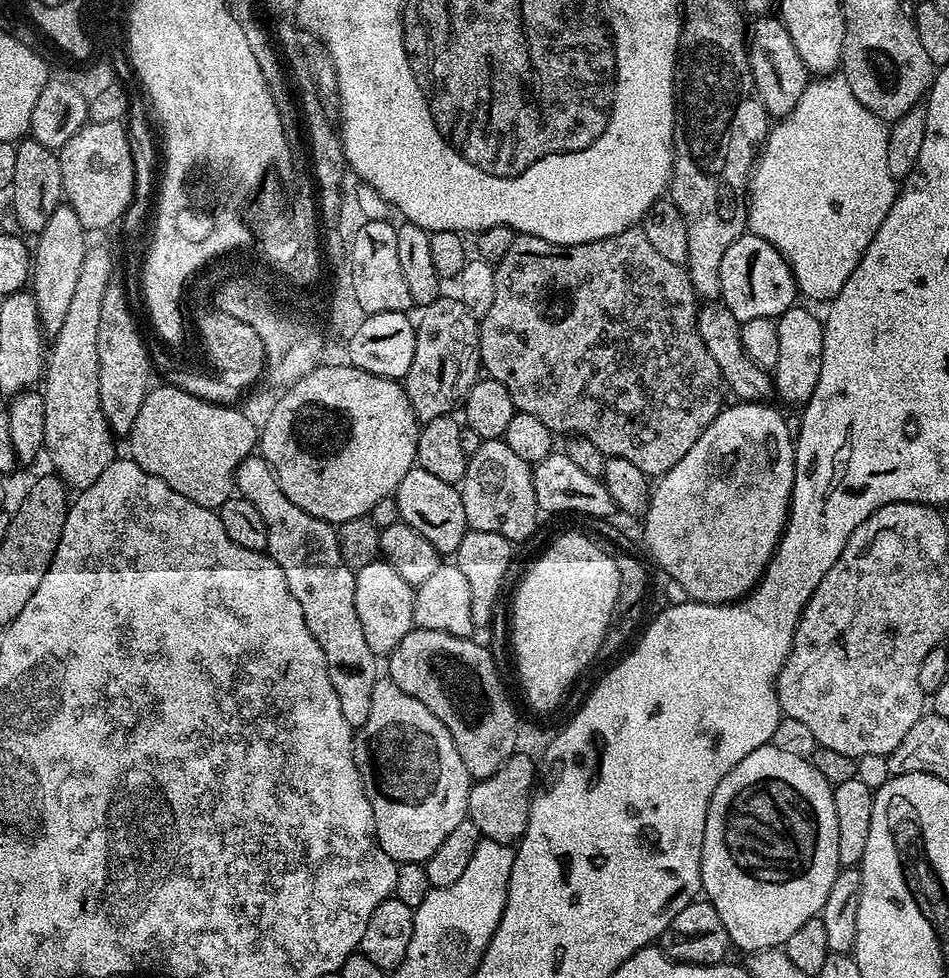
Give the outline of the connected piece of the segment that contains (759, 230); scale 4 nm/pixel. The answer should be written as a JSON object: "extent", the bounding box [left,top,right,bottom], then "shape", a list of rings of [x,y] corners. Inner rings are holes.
{"extent":[747,74,898,301],"shape":[[[824,74],[819,78],[809,79],[802,98],[798,98],[798,106],[783,118],[777,119],[771,125],[767,138],[759,149],[756,163],[752,169],[752,179],[748,181],[748,223],[747,231],[758,238],[766,238],[770,246],[774,246],[786,258],[790,270],[796,279],[796,286],[801,297],[809,296],[812,300],[831,301],[842,290],[846,278],[854,274],[858,262],[862,262],[862,254],[866,254],[866,246],[878,234],[878,226],[890,214],[890,206],[896,200],[898,180],[890,174],[890,166],[886,162],[886,142],[888,141],[888,128],[885,121],[879,120],[858,98],[854,98],[854,90],[850,90],[850,82],[843,74]]]}

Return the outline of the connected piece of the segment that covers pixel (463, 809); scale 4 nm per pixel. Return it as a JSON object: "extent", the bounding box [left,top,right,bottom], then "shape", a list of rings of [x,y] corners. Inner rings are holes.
{"extent":[352,678,474,865],"shape":[[[380,678],[370,698],[370,714],[355,733],[352,749],[366,798],[370,798],[370,810],[374,810],[381,850],[397,865],[423,864],[468,814],[468,795],[474,781],[466,770],[466,762],[462,762],[462,754],[458,754],[458,746],[454,746],[450,730],[418,698],[406,694],[406,690],[398,690],[392,680]]]}

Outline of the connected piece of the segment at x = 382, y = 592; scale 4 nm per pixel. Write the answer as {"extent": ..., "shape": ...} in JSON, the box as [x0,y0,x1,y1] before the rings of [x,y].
{"extent":[354,558,416,658],"shape":[[[383,558],[376,559],[368,566],[355,571],[356,585],[354,586],[354,610],[358,610],[358,622],[362,622],[362,634],[366,643],[377,658],[387,657],[410,634],[414,627],[414,594],[416,589],[410,582],[406,582],[394,566],[390,566]]]}

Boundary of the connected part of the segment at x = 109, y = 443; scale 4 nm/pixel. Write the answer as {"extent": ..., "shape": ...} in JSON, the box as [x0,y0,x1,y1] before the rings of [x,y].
{"extent":[42,246,118,490],"shape":[[[96,246],[89,247],[84,261],[82,262],[82,274],[78,274],[78,283],[74,285],[74,295],[70,302],[70,307],[66,310],[66,322],[62,322],[62,330],[58,330],[58,334],[54,337],[50,344],[50,355],[46,360],[46,371],[42,377],[42,395],[46,402],[46,438],[44,439],[44,447],[46,449],[46,456],[52,459],[55,475],[59,476],[64,481],[69,489],[79,490],[88,488],[98,478],[98,474],[102,474],[102,470],[106,470],[106,466],[110,466],[112,460],[117,459],[118,452],[116,452],[117,441],[114,439],[114,433],[110,425],[106,422],[106,418],[102,414],[102,402],[98,394],[98,322],[102,322],[102,298],[106,294],[106,286],[113,283],[114,276],[112,276],[112,256],[104,248],[96,248]]]}

